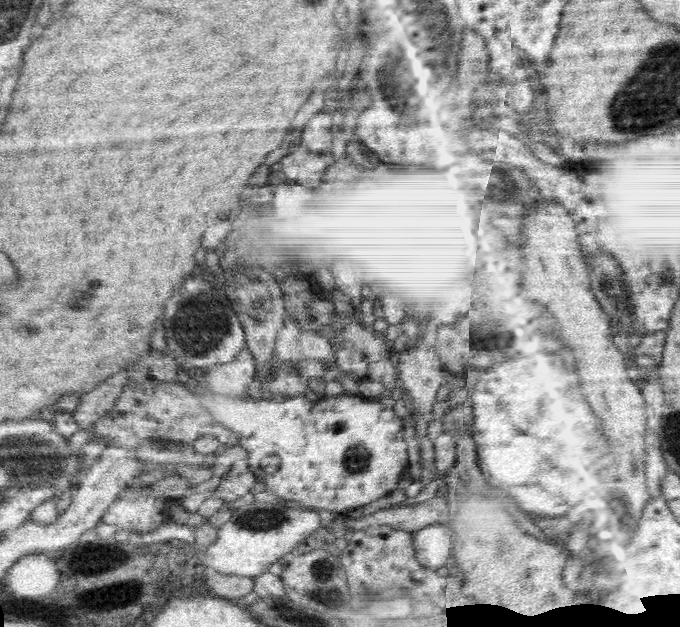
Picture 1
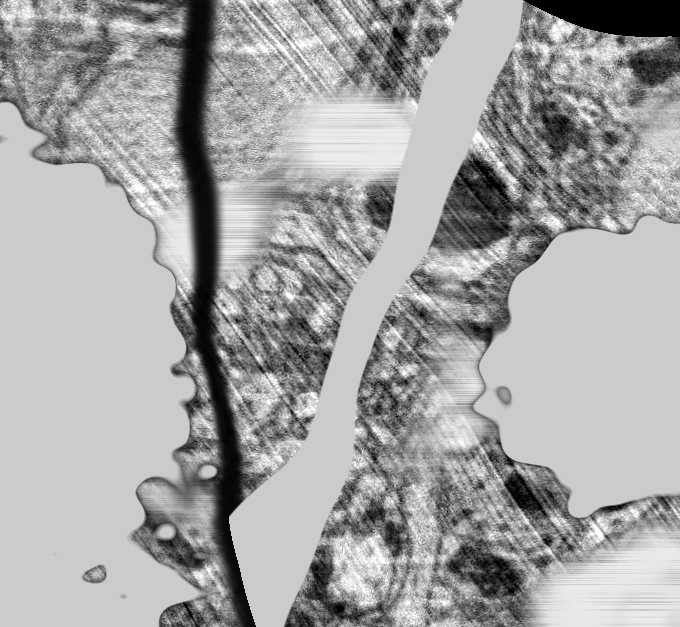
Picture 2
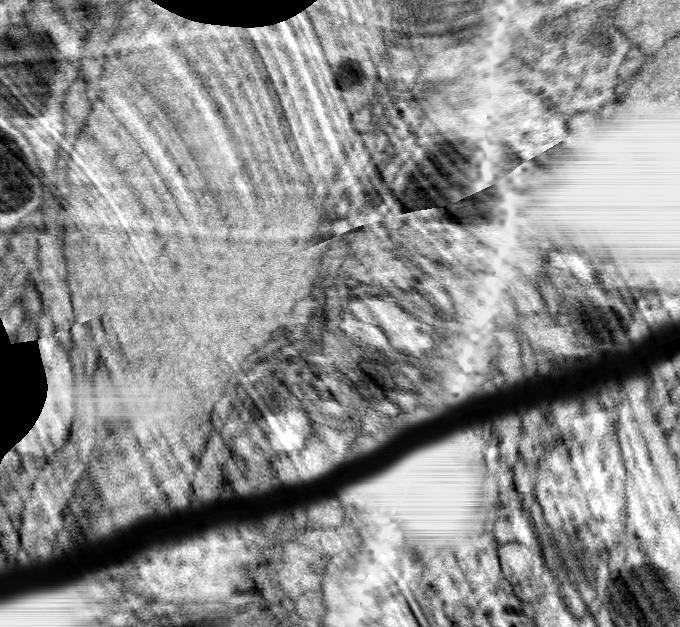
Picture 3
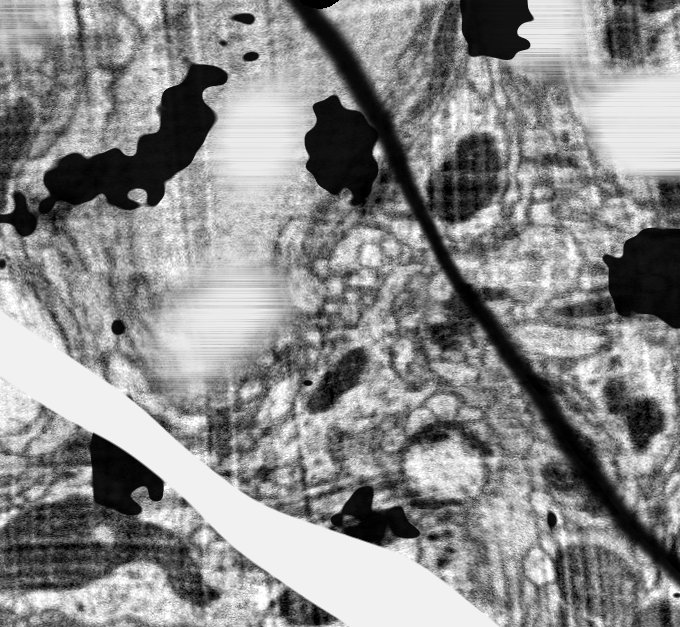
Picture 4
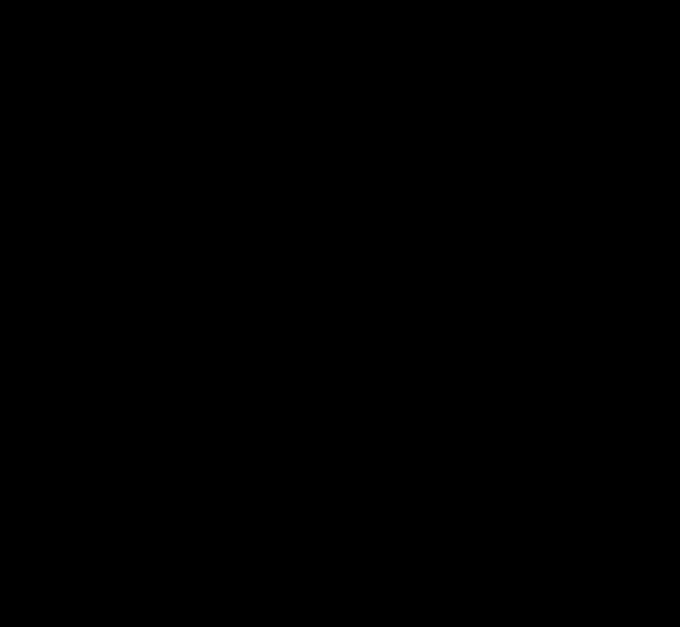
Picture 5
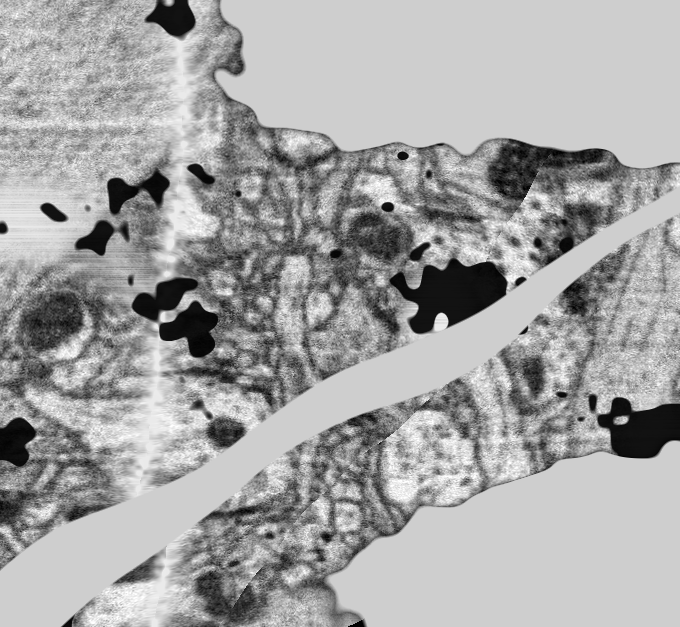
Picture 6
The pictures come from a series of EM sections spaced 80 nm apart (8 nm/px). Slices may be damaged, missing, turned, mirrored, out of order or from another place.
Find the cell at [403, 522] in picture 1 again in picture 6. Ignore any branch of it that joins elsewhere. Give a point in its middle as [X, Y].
[347, 488]

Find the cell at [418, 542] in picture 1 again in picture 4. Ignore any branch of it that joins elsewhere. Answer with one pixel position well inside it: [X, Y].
[540, 567]

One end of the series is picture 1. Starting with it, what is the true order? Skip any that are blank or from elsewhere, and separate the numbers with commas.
1, 6, 3, 2, 4

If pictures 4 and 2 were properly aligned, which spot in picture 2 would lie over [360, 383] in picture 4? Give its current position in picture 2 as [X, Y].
[250, 429]

